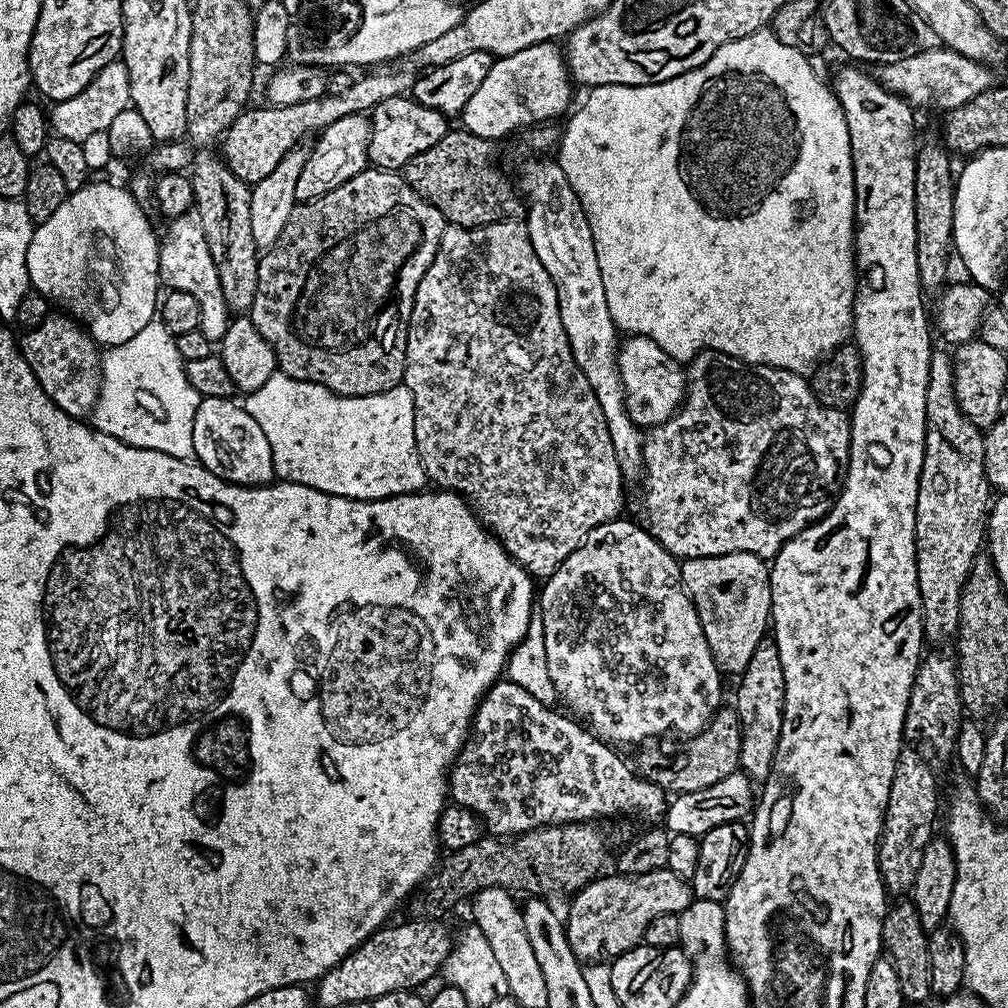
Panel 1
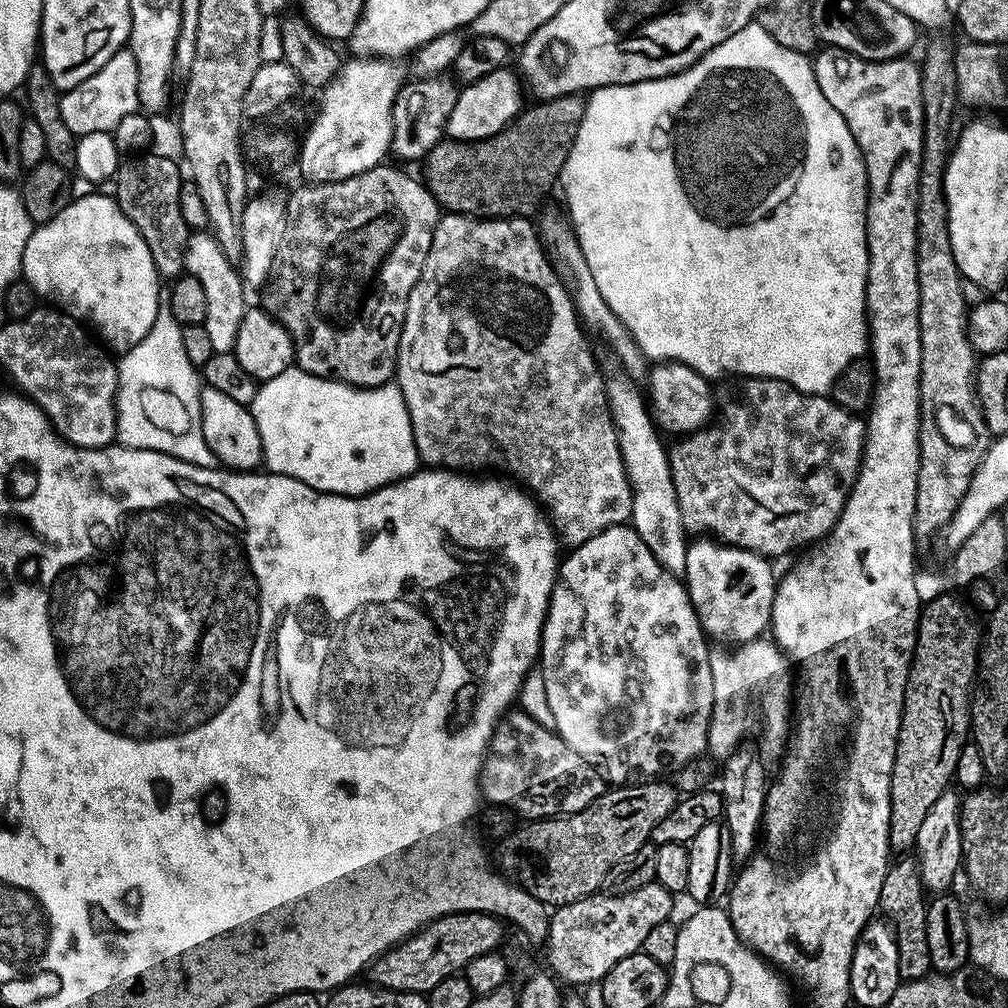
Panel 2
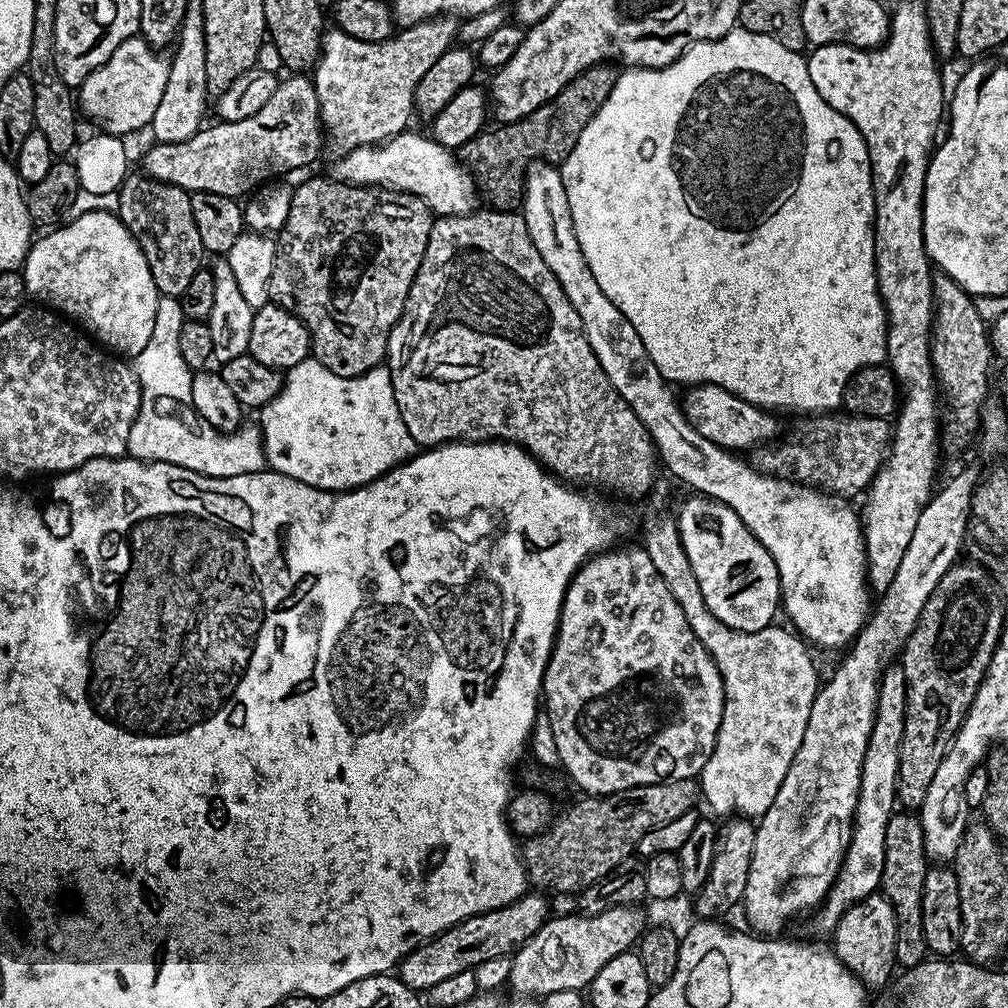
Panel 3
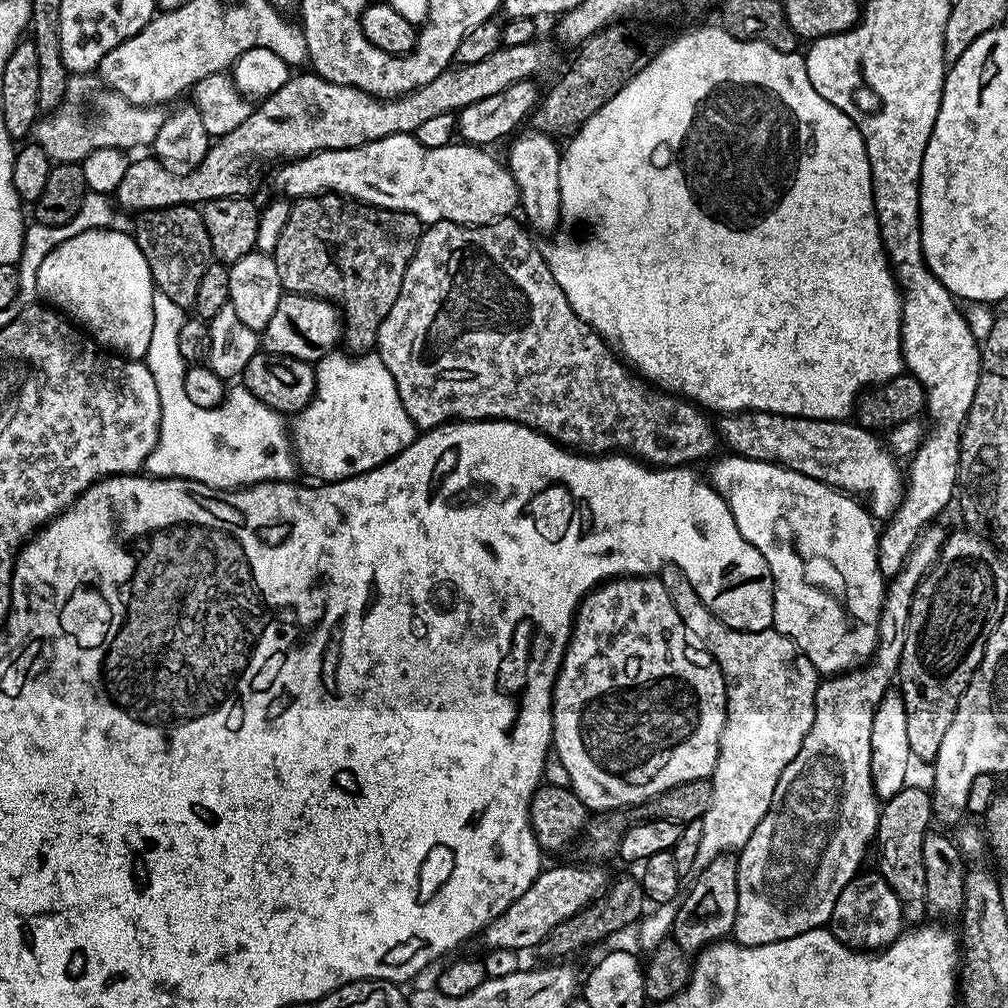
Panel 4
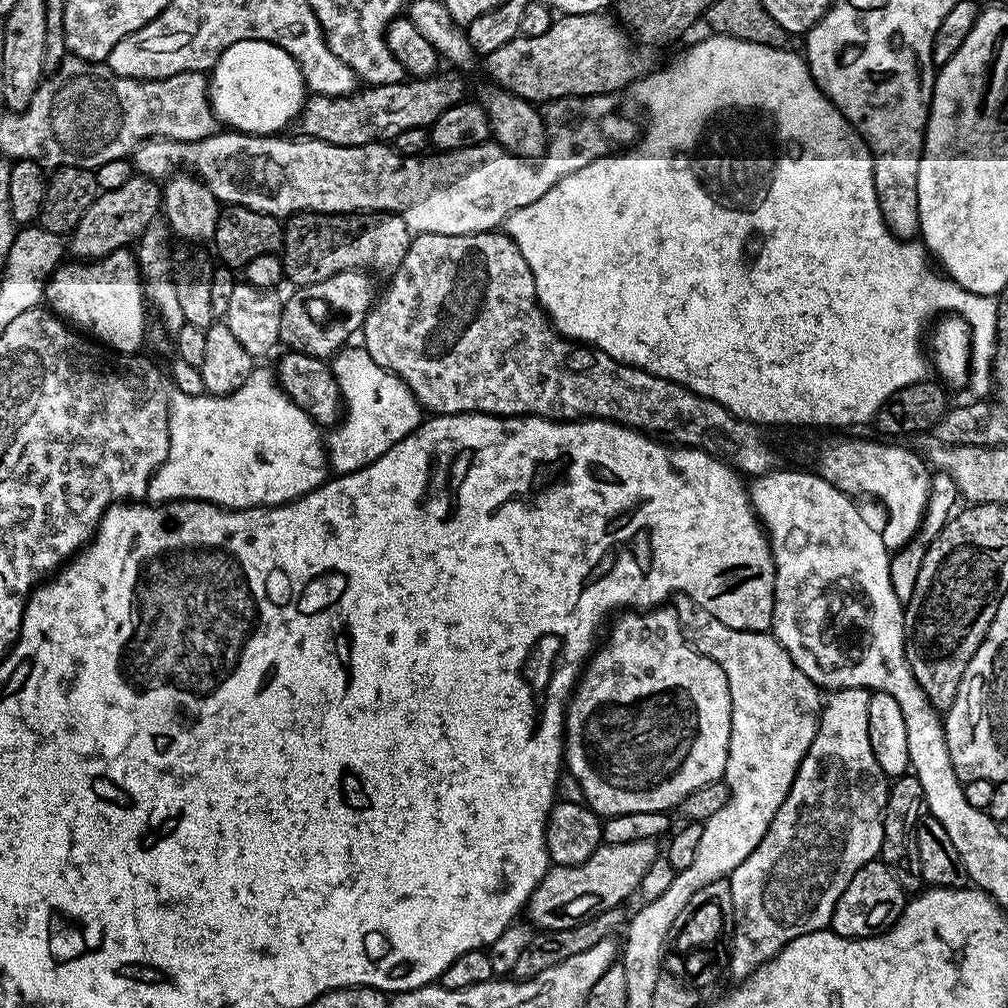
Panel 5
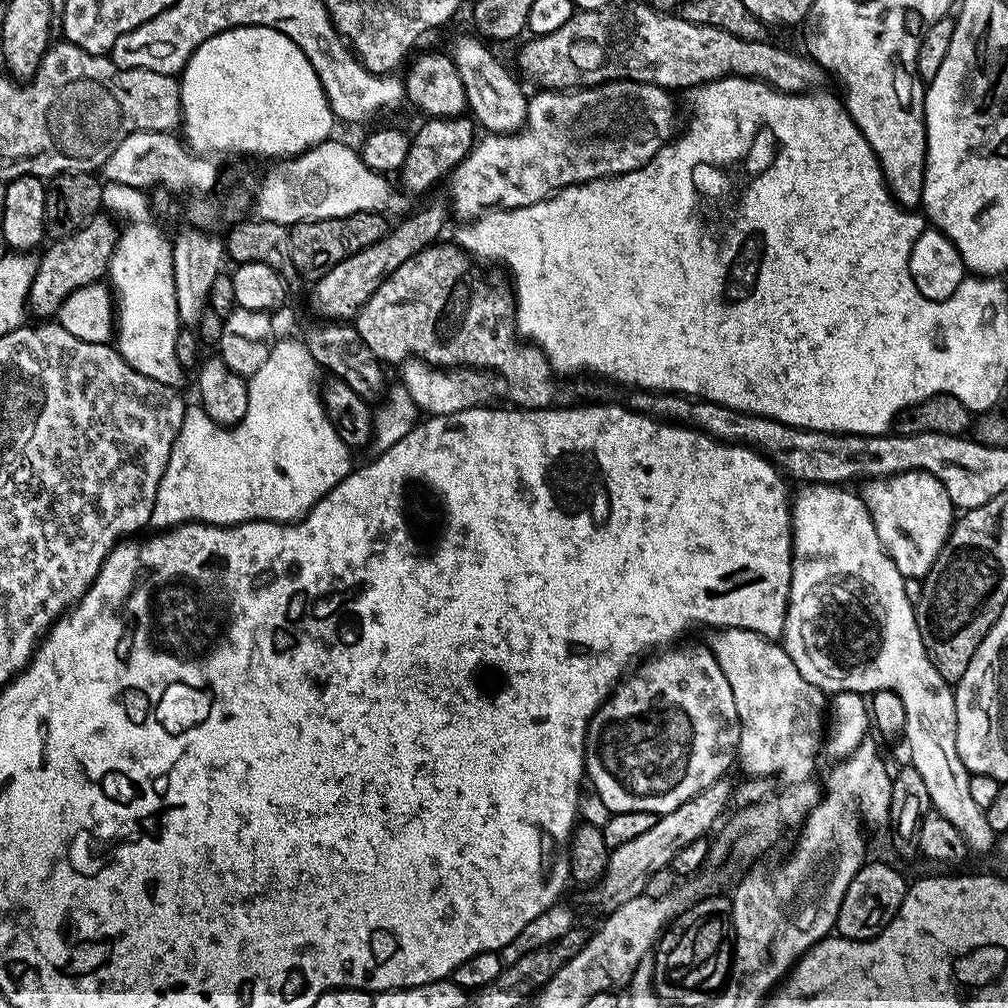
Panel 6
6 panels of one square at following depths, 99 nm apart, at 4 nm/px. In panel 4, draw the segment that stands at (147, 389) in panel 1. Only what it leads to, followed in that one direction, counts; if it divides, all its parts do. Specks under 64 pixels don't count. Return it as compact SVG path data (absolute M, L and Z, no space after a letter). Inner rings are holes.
M156 291L154 294L154 334L150 334L150 350L146 363L150 374L154 374L154 386L158 386L158 402L160 403L160 433L154 450L146 458L143 471L153 478L182 478L202 482L211 488L231 490L246 488L254 484L265 484L271 480L291 481L298 472L298 461L292 451L292 442L286 420L281 413L270 410L250 390L243 386L232 386L227 389L223 402L214 408L194 406L190 398L186 398L184 389L184 373L186 365L178 356L178 330L182 330L182 322L186 318L185 309L180 308L166 294Z

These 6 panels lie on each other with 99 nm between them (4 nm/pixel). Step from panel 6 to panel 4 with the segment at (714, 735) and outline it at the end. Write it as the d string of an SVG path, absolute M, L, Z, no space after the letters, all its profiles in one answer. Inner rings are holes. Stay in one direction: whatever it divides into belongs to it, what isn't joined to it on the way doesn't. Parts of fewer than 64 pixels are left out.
M655 575L621 576L606 580L580 601L576 618L572 621L572 637L568 640L564 660L560 663L556 685L552 687L552 748L570 774L572 792L578 794L578 798L582 798L584 805L593 813L632 810L682 782L707 780L711 777L724 729L724 709L728 702L728 693L724 691L724 675L716 661L707 654L701 655L701 660L695 660L688 653L688 644L690 645L690 637L684 629L682 618L678 618L678 610L674 610L674 602L670 602L666 586Z

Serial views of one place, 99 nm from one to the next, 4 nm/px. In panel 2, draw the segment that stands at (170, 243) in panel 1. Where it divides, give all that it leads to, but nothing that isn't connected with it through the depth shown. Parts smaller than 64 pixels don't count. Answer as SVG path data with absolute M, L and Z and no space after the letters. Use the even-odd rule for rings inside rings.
M196 230L191 233L186 246L185 264L187 275L198 278L206 289L206 318L203 326L210 334L210 343L216 352L231 352L234 338L238 338L238 326L242 326L244 292L246 285L240 279L237 265L226 258L222 246L218 246L216 237L208 230Z

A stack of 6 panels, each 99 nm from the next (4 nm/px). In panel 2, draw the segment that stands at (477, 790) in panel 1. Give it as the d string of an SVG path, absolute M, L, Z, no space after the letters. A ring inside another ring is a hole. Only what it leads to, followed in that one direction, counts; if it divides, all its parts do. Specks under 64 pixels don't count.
M509 710L500 717L484 754L480 795L489 805L508 808L525 821L569 816L606 790L605 777L595 766L589 757L570 750L553 729L534 722L523 710Z

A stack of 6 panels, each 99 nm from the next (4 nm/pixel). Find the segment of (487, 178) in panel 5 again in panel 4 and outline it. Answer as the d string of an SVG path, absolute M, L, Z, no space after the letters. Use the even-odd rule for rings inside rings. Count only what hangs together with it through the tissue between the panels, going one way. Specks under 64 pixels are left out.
M403 132L402 134L394 134L387 136L381 140L370 142L366 146L358 146L357 148L347 148L346 150L330 150L329 152L315 152L312 156L303 156L301 160L293 160L284 162L279 165L280 168L276 172L276 188L280 192L285 192L291 198L303 198L305 196L319 196L321 194L335 194L345 197L349 200L359 200L361 204L372 204L376 208L389 208L395 212L409 212L419 218L421 225L437 224L443 220L449 220L455 224L489 224L492 220L502 220L513 215L512 211L517 211L520 202L520 191L514 182L512 173L508 171L503 163L500 164L491 156L491 151L485 150L480 146L473 146L463 142L453 142L442 146L441 148L427 148L418 143L415 135Z

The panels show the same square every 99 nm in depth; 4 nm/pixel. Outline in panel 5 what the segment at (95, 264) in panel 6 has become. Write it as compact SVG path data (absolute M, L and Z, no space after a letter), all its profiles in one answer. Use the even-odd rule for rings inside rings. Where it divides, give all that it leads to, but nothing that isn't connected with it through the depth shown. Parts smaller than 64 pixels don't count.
M139 174L129 175L122 186L109 192L101 191L96 201L82 214L78 226L70 234L67 251L80 262L100 260L111 252L118 252L135 245L140 236L162 212L162 188L157 181Z

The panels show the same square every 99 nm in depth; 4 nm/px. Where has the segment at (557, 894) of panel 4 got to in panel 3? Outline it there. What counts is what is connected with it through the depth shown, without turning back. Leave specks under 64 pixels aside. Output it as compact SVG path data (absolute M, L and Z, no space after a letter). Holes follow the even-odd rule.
M525 894L506 906L466 918L445 932L440 932L433 940L419 944L400 961L398 979L410 989L426 990L454 974L471 972L482 962L490 962L490 958L516 952L550 916L549 897L544 894L532 895L536 896Z

